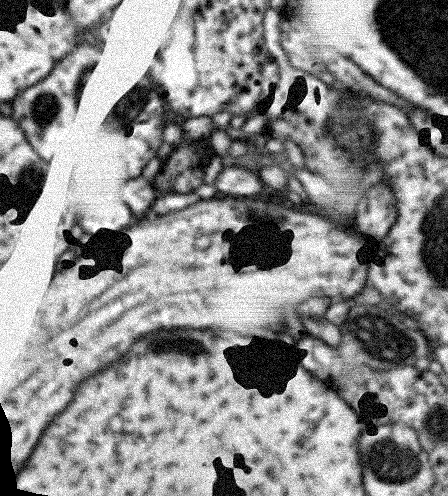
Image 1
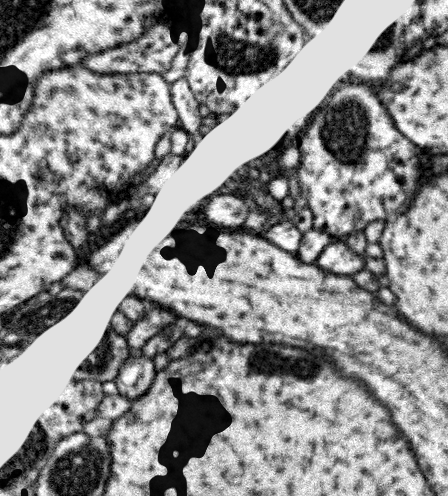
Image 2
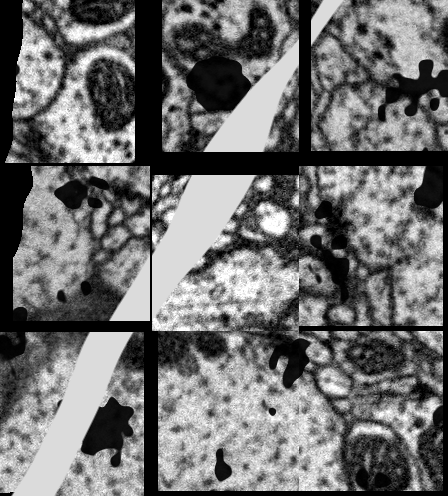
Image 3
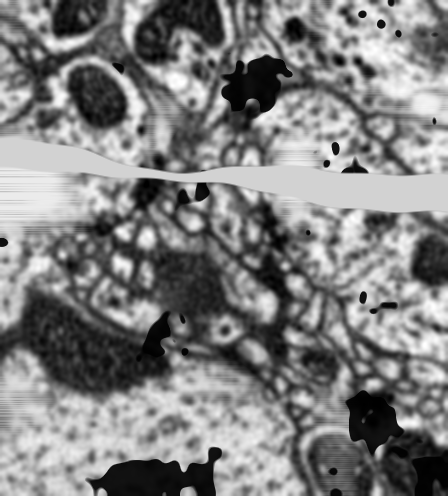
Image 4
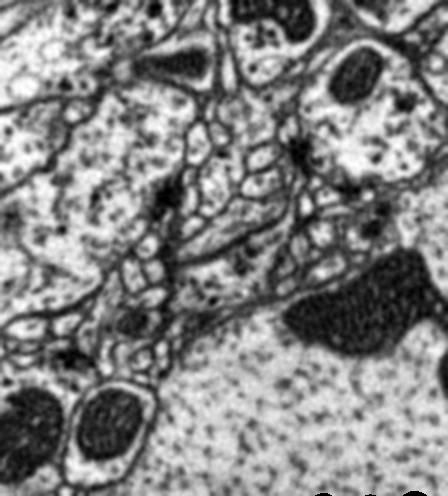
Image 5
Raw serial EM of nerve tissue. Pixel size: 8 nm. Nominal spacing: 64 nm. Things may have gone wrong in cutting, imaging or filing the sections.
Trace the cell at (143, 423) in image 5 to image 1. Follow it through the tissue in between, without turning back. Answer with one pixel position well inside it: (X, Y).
(396, 468)

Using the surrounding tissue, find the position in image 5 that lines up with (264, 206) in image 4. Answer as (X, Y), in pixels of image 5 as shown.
(181, 165)

